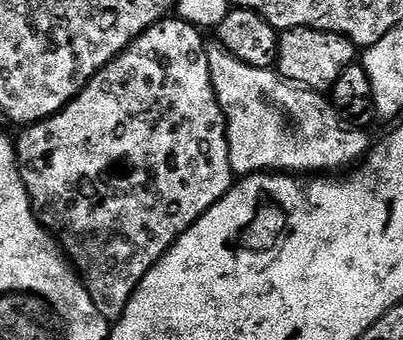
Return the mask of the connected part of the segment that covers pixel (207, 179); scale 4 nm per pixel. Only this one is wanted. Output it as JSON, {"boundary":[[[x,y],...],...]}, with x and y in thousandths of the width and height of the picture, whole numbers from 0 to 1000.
{"boundary":[[[417,47],[404,62],[372,76],[360,94],[350,94],[350,106],[340,106],[340,118],[330,118],[308,147],[290,162],[268,194],[251,212],[241,212],[221,235],[221,247],[194,276],[184,294],[164,312],[156,324],[144,324],[129,347],[114,347],[107,359],[82,359],[74,371],[55,385],[57,397],[42,406],[42,450],[47,459],[47,503],[52,506],[52,529],[62,541],[62,553],[77,579],[77,606],[87,618],[87,638],[94,641],[102,662],[122,682],[139,682],[144,709],[151,715],[151,732],[169,762],[181,774],[184,791],[191,797],[199,818],[206,824],[206,844],[221,859],[221,871],[231,882],[231,894],[241,894],[241,918],[251,918],[251,929],[266,935],[268,950],[283,953],[295,944],[295,932],[310,918],[310,894],[320,894],[320,882],[330,871],[330,859],[340,847],[340,835],[350,835],[355,815],[370,800],[370,788],[380,788],[400,765],[400,753],[414,738],[422,724],[462,682],[476,659],[489,650],[499,632],[519,612],[529,612],[529,600],[538,600],[556,576],[563,574],[566,559],[578,544],[578,515],[573,506],[573,485],[568,482],[568,424],[563,421],[563,356],[553,338],[548,306],[533,279],[529,259],[529,235],[524,232],[524,203],[519,200],[519,165],[514,162],[519,135],[516,126],[504,126],[506,103],[499,97],[491,76],[469,71],[454,62],[442,47]]]}

